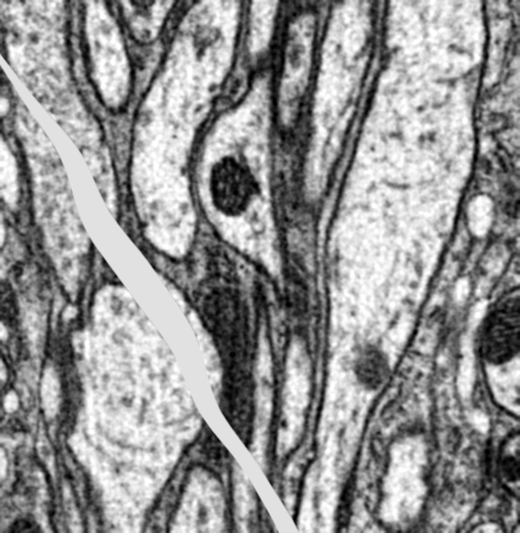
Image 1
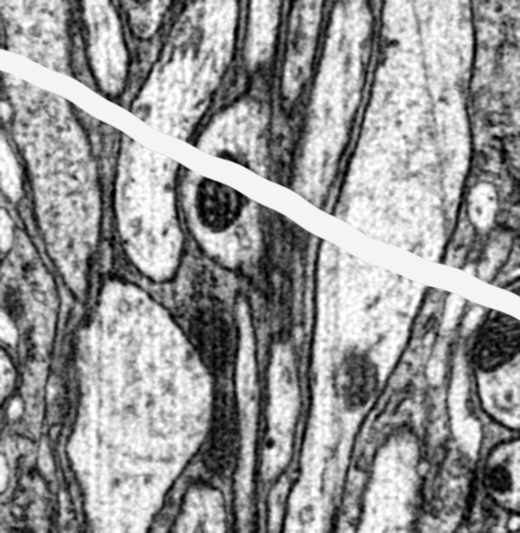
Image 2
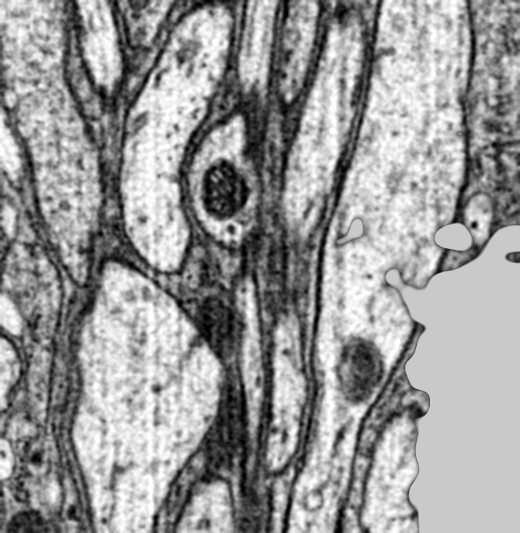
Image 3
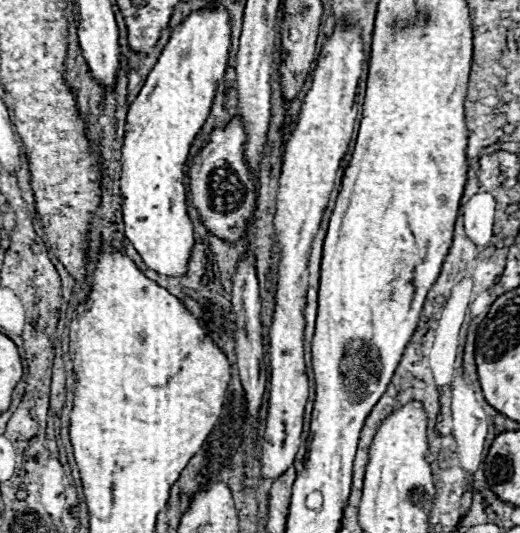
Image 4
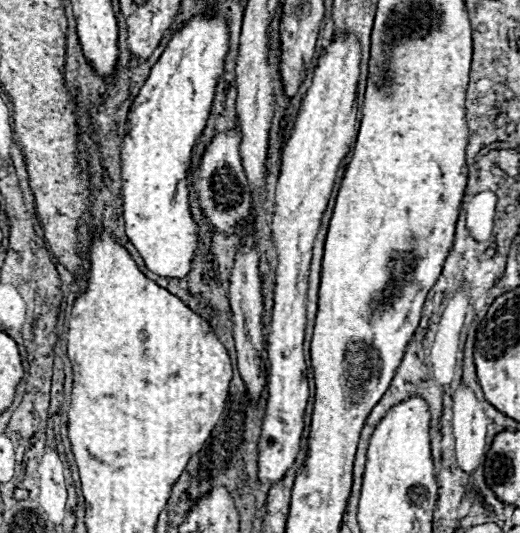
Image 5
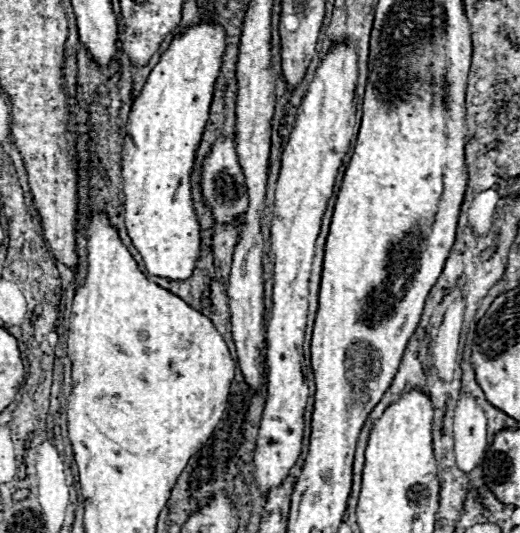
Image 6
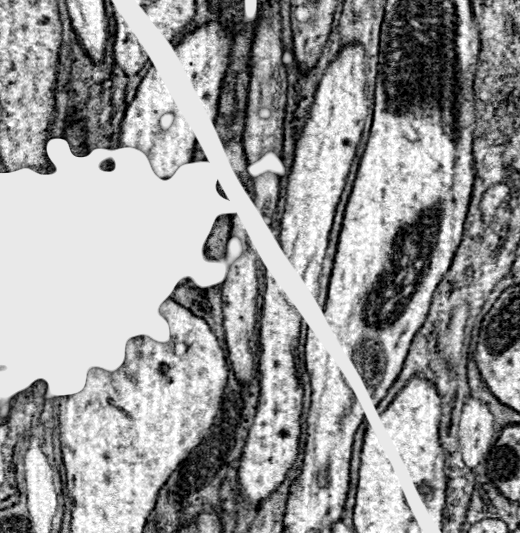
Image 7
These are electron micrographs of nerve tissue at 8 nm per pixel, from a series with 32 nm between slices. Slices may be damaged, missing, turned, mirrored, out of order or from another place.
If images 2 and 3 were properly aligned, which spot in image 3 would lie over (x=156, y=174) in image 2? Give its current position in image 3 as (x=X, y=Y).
(x=160, y=164)

